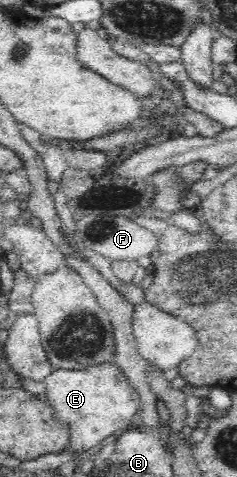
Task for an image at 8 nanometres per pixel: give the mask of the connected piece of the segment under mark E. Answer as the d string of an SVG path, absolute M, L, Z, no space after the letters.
M116 363L99 364L88 369L57 369L46 378L46 401L59 418L66 420L71 433L69 449L77 453L87 452L115 431L127 429L141 406L140 395Z

